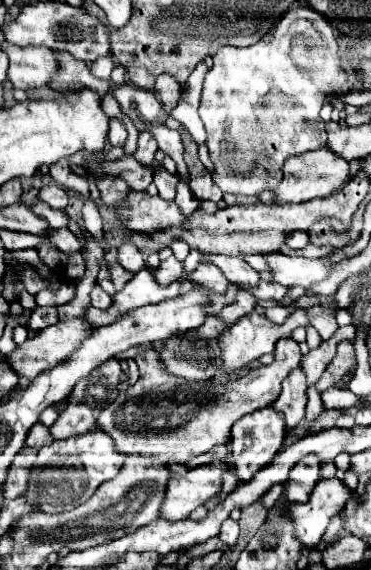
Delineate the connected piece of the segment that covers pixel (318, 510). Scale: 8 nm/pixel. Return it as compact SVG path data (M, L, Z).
M323 480L313 488L309 502L283 508L295 526L293 536L305 546L303 553L321 542L329 520L335 514L341 514L347 500L353 496L353 490L349 490L341 480Z

